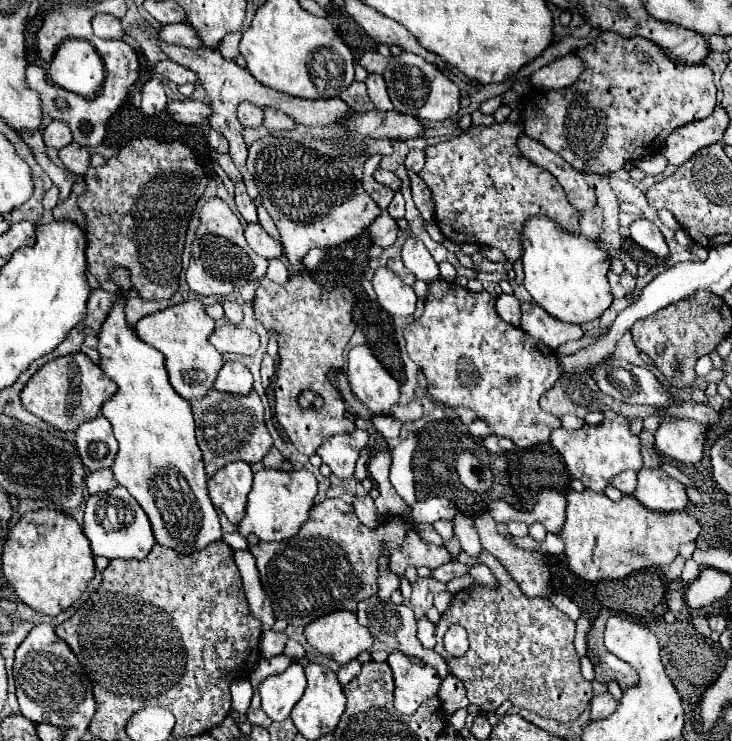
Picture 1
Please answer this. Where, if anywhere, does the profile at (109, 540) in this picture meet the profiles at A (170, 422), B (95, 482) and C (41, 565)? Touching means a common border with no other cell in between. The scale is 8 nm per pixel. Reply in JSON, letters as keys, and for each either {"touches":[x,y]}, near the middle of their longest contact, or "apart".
{"A":{"touches":[142,510]},"B":{"touches":[104,492]},"C":{"touches":[88,539]}}

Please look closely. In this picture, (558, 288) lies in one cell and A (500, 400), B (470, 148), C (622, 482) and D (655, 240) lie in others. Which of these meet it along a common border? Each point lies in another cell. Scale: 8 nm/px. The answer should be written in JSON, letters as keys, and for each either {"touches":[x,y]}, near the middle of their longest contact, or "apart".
{"A":"apart","B":{"touches":[550,218]},"C":"apart","D":"apart"}

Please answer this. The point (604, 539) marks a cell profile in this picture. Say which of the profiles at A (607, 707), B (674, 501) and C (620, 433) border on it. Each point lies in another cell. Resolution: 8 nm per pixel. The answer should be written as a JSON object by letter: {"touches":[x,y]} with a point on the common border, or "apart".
{"A":"apart","B":{"touches":[654,510]},"C":{"touches":[594,491]}}

